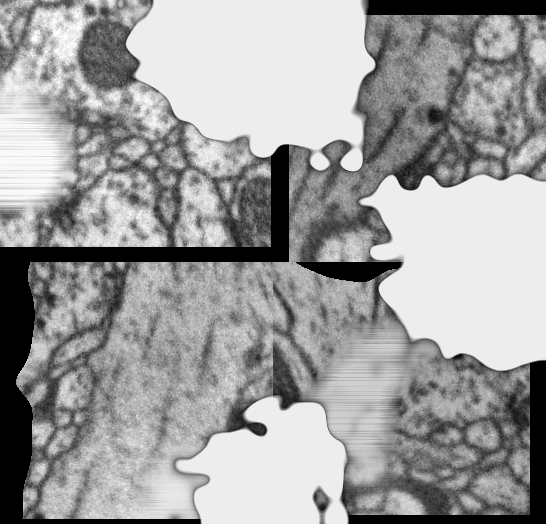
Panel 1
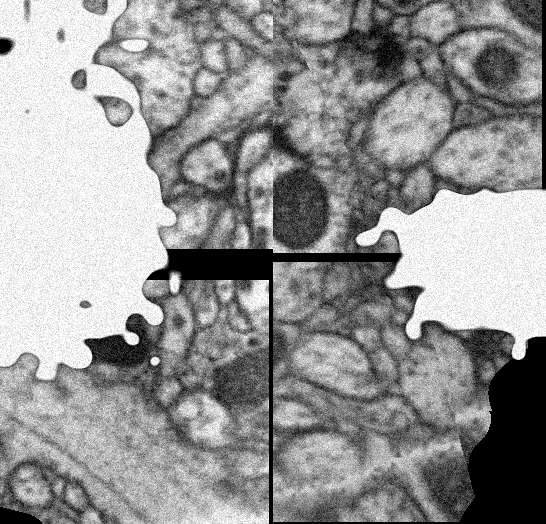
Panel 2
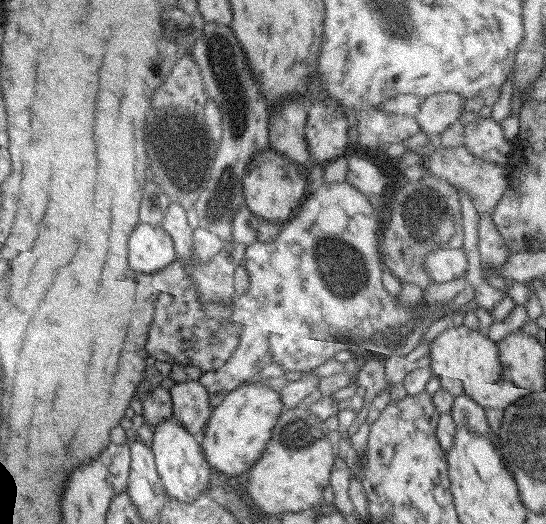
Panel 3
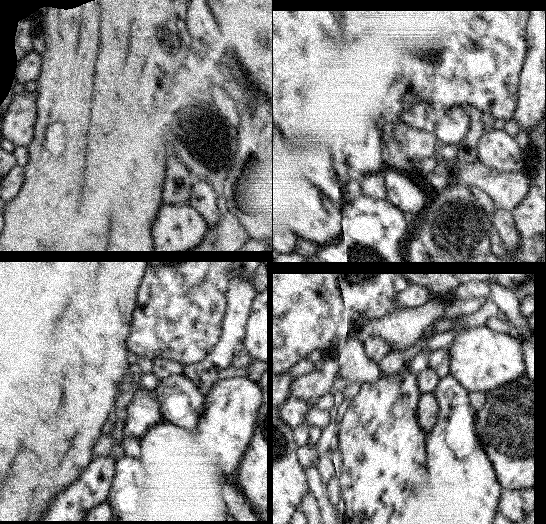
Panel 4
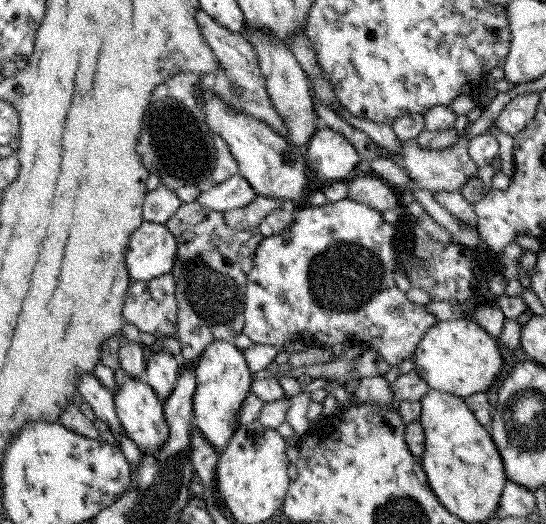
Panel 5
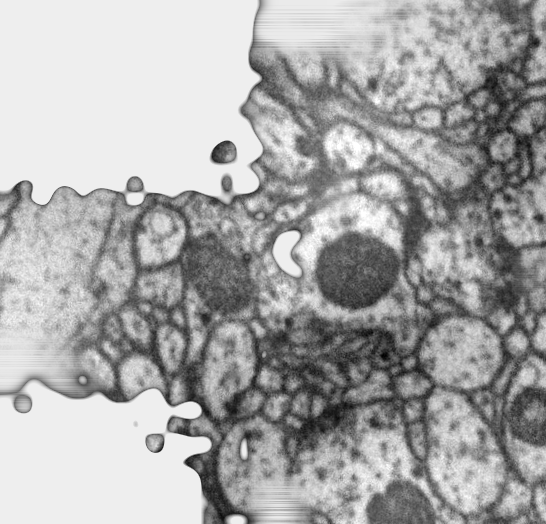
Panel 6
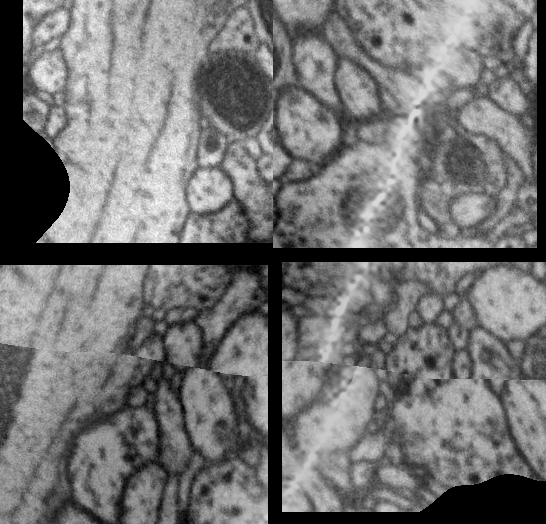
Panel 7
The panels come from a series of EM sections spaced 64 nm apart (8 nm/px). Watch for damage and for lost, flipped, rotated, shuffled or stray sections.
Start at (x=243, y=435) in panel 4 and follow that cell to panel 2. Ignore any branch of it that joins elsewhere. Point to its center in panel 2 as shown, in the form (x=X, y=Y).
(x=336, y=361)

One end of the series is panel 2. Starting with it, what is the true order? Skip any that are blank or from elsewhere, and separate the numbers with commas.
2, 6, 5, 1, 7, 3, 4

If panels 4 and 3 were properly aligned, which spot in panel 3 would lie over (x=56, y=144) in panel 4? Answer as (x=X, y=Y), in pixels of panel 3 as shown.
(x=37, y=128)

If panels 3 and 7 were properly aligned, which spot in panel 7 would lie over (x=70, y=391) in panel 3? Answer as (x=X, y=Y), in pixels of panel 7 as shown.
(x=96, y=360)

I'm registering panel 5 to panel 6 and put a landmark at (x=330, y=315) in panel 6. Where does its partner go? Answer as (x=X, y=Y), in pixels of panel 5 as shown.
(x=318, y=325)

